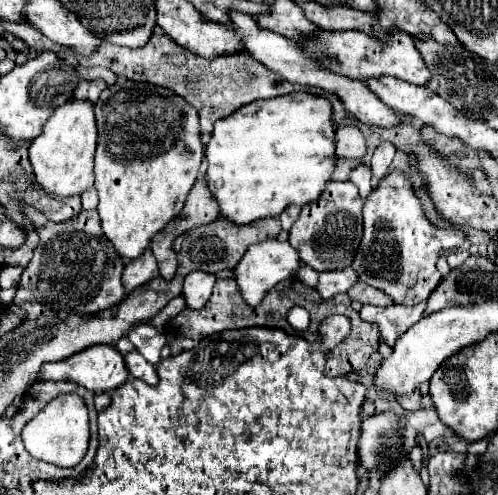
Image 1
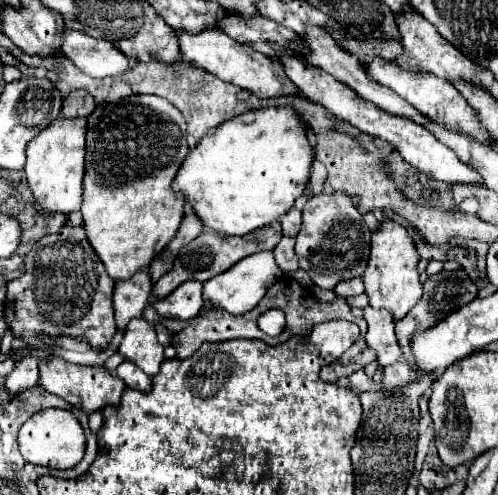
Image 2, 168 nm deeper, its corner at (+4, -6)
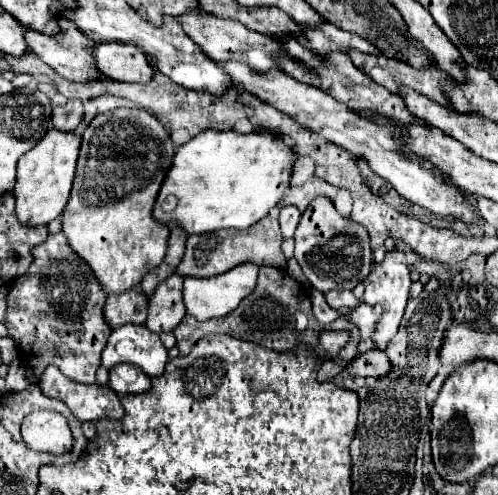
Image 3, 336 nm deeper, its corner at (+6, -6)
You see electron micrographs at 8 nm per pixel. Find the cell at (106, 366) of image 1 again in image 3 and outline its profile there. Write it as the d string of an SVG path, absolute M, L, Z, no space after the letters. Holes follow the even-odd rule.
M47 366L39 378L39 388L45 396L57 398L67 404L73 416L81 422L97 420L119 420L125 410L119 402L119 396L109 386L99 384L81 384L61 374L57 366Z

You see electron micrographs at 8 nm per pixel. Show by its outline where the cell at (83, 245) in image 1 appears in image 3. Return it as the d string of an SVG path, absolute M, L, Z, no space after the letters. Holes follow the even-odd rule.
M53 234L47 238L45 244L37 246L33 250L33 266L27 274L21 278L15 278L7 292L7 310L5 310L5 326L9 336L15 340L23 366L31 368L35 374L43 374L47 364L55 364L65 376L93 384L95 372L101 364L101 352L107 344L107 338L111 334L109 326L101 322L101 310L105 306L107 294L101 294L101 286L97 286L97 278L93 278L93 272L89 272L89 266L81 262L69 250L69 244L65 242L65 234Z

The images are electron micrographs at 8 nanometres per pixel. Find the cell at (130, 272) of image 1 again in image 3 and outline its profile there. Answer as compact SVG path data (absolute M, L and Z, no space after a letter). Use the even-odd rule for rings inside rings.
M129 290L129 294L117 294L117 298L107 298L103 318L113 330L121 328L123 324L143 324L147 318L145 294Z

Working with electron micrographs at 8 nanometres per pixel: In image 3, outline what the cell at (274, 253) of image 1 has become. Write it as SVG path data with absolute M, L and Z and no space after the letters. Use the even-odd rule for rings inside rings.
M237 266L229 270L229 274L219 274L210 278L195 276L183 278L183 302L185 302L187 314L195 316L199 322L205 322L233 312L239 306L239 302L245 296L249 296L249 290L253 290L253 286L257 284L257 270L259 270L257 266Z

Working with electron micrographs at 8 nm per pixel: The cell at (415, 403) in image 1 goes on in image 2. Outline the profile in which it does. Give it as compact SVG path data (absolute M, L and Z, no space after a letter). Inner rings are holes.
M399 358L399 362L391 364L391 366L385 366L385 376L383 376L383 386L387 392L393 392L393 390L399 390L411 382L417 382L417 374L415 370L411 370L411 366Z

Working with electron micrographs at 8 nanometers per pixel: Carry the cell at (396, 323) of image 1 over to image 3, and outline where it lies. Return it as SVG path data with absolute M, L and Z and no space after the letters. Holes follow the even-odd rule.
M359 304L357 308L353 308L349 314L347 314L347 320L359 328L361 332L361 340L359 340L359 352L365 352L365 350L373 350L373 340L371 340L371 334L373 334L373 326L377 324L377 318L381 318L383 310L381 306L369 306L369 304Z

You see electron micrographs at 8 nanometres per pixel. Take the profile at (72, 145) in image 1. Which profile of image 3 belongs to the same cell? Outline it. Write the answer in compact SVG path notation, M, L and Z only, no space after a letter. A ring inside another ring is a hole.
M49 130L45 138L33 150L29 150L29 154L21 156L21 162L17 162L17 184L13 190L15 214L21 224L45 226L61 216L61 210L69 200L79 144L81 136L77 132L65 134L59 130Z

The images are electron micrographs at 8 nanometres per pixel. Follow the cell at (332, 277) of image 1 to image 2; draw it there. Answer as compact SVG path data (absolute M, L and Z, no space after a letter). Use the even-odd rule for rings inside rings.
M353 278L353 280L345 280L345 282L339 282L333 292L337 296L343 296L343 298L349 298L349 296L355 296L355 294L361 294L364 292L364 284L361 278Z

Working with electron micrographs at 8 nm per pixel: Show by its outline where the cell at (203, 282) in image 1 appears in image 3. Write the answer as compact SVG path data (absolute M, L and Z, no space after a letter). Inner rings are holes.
M173 274L173 278L161 282L155 294L149 298L149 314L145 326L155 332L173 332L181 318L185 316L185 304L181 298L183 278Z

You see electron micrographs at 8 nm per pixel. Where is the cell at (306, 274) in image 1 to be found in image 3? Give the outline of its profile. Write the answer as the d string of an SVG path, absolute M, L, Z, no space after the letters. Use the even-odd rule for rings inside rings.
M265 216L261 222L245 228L245 230L217 230L209 234L193 234L187 236L187 250L177 266L179 276L197 276L197 278L209 278L223 274L239 264L253 262L257 266L277 266L277 268L287 268L285 266L285 256L281 252L281 242L283 236L279 232L279 222L277 218Z

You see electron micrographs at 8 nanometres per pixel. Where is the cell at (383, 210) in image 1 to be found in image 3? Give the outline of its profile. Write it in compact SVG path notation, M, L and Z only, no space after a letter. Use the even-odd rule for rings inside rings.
M403 252L387 254L385 260L375 264L373 272L365 278L365 298L363 298L363 302L365 304L381 304L381 308L383 308L383 316L377 322L375 332L373 332L373 342L377 346L377 350L385 350L389 340L397 334L397 328L399 328L403 312L405 312L405 304L409 300L409 288L411 288L411 276L409 276L409 268L407 268Z

